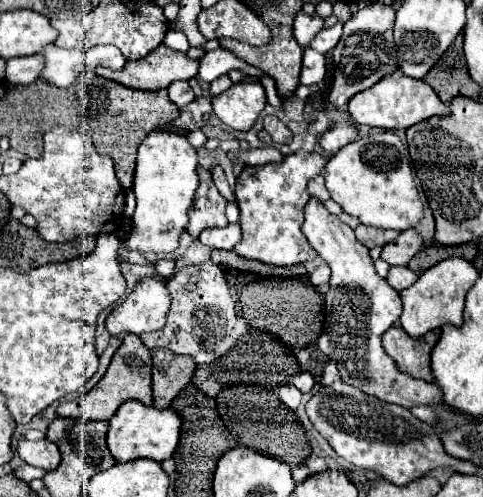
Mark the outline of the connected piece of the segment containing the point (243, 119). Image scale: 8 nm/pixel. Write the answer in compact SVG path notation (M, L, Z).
M260 81L234 83L224 93L212 97L212 109L220 121L238 131L248 131L266 105Z

